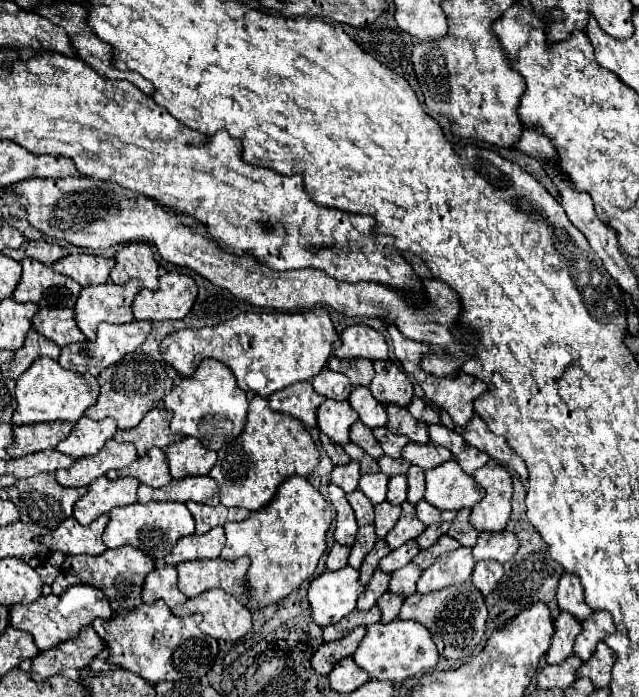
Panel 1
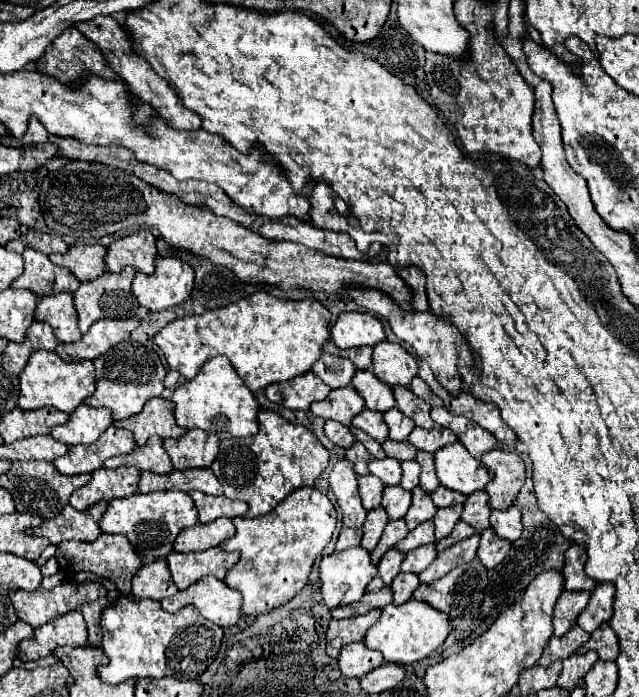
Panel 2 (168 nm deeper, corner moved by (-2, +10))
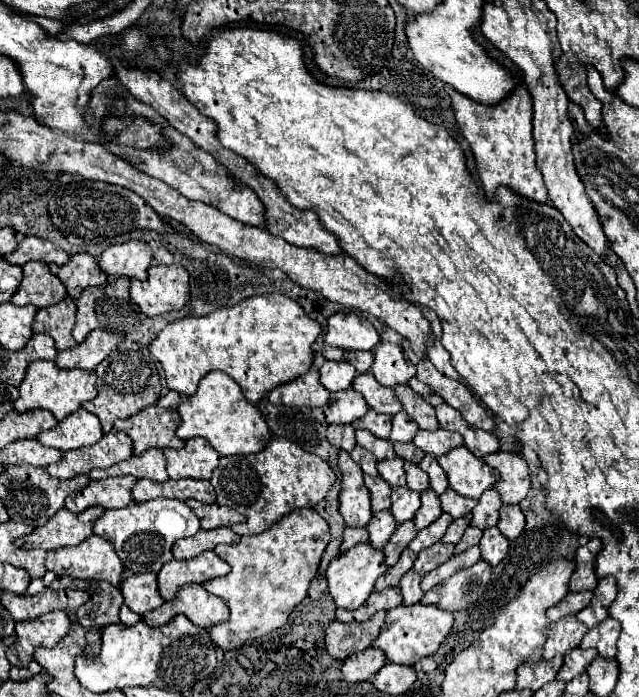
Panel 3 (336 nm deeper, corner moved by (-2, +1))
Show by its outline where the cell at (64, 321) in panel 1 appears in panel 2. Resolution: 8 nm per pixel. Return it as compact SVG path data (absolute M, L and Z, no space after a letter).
M67 292L39 298L35 320L51 324L55 336L61 342L77 342L81 338L81 332L77 326L77 312L73 306L73 296Z

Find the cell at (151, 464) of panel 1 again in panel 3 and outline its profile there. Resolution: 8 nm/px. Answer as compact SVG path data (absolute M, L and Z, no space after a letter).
M147 449L143 455L133 455L127 461L121 461L109 469L91 469L91 479L107 479L107 477L119 477L119 475L133 475L137 479L153 479L153 481L167 481L167 469L165 469L165 457L159 449Z

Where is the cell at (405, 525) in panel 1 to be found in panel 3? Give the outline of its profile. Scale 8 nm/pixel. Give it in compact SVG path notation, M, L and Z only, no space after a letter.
M425 489L425 491L421 493L421 507L419 507L417 515L415 515L415 527L417 527L419 531L425 529L425 527L431 525L435 519L439 519L441 513L443 513L443 511L441 511L441 505L439 505L439 495L437 495L435 491L431 491L431 489Z

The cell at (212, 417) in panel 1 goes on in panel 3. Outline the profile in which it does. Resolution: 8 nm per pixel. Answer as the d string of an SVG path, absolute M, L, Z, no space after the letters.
M211 371L207 377L199 381L199 389L195 395L185 399L179 405L179 415L181 415L181 425L177 429L177 435L181 439L193 439L193 437L203 437L209 441L209 445L219 453L219 455L247 455L247 453L259 453L267 447L271 441L271 431L259 413L255 405L251 405L239 385L219 373Z

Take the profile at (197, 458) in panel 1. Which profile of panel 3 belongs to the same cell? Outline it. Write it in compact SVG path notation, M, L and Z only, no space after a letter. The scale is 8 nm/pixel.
M195 437L181 449L163 449L169 479L209 479L219 463L219 453L203 439Z

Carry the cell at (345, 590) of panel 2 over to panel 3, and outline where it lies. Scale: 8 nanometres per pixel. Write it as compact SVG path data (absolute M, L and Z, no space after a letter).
M359 543L359 545L351 547L349 551L341 553L339 557L335 557L325 571L325 577L329 581L329 591L335 599L335 605L345 607L345 609L361 607L367 601L367 597L371 595L377 577L383 575L387 569L389 567L383 563L383 551L371 547L371 543Z

